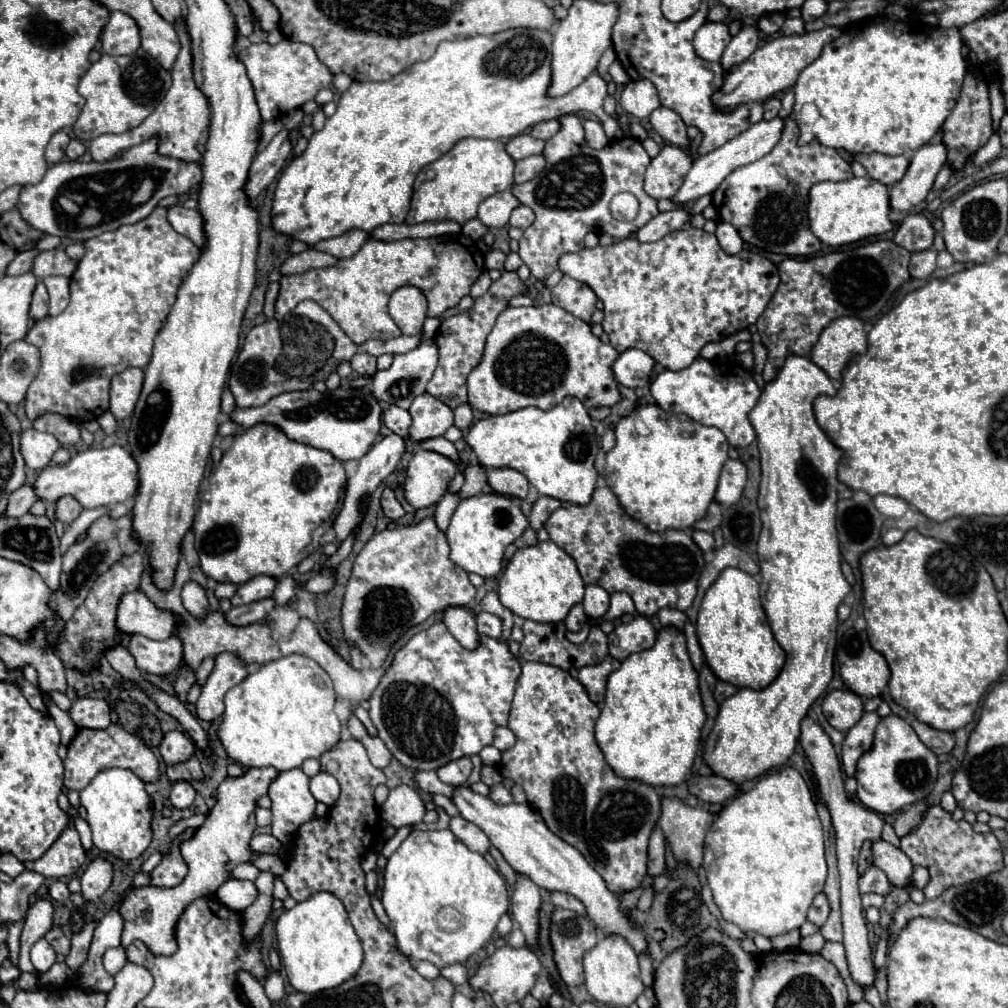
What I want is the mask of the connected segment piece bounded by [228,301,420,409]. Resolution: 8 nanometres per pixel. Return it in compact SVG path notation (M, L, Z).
M302 301L292 309L292 313L294 325L282 325L280 321L272 319L262 325L256 325L246 335L246 341L238 353L236 363L230 369L228 379L230 391L234 393L238 407L258 407L276 395L310 389L316 381L324 381L330 373L334 373L342 361L350 361L352 355L360 351L370 353L374 357L384 353L398 355L416 349L420 343L420 335L400 335L388 341L366 341L362 345L352 343L352 339L348 339L348 335L316 301Z

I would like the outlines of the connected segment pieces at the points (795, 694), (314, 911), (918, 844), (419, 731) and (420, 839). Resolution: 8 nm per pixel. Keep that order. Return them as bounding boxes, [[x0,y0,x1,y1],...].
[[702,355,852,785],[276,891,362,993],[900,805,1004,899],[368,621,520,771],[382,829,510,967]]

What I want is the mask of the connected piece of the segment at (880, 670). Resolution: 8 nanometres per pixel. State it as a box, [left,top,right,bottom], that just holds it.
[836,629,890,697]

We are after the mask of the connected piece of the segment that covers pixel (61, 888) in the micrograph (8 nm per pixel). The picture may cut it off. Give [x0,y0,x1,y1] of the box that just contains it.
[48,881,70,903]

